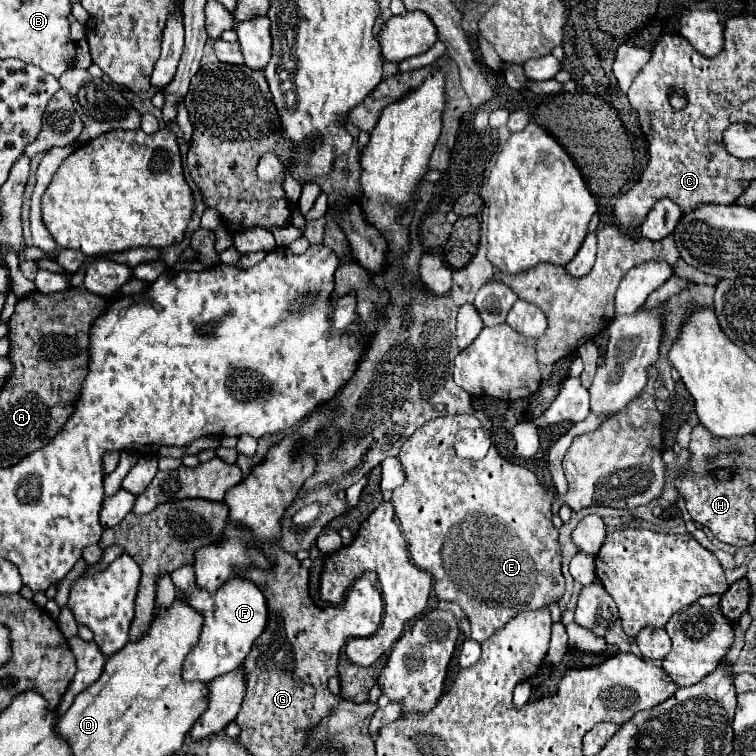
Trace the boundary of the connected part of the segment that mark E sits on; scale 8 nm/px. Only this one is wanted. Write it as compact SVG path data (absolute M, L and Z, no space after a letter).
M445 415L445 417L437 417L429 423L425 423L421 429L417 429L417 433L413 433L401 447L399 451L399 461L401 465L405 467L405 483L393 491L391 495L391 505L395 509L395 517L399 519L401 523L401 531L407 539L407 545L409 545L409 553L411 553L411 559L413 563L431 573L433 575L433 591L437 595L439 601L451 601L451 603L457 603L465 615L469 617L471 621L471 639L475 639L477 643L483 643L485 639L489 639L497 629L501 629L507 621L511 621L513 617L517 617L519 613L523 611L537 611L537 609L545 609L549 607L549 603L553 601L559 601L563 597L563 591L565 591L565 579L563 579L563 573L561 573L561 549L559 549L559 543L557 543L557 529L551 521L551 503L553 503L553 497L555 493L545 489L539 479L535 477L533 471L517 465L517 463L511 463L507 459L503 459L495 447L491 447L485 455L485 459L461 459L455 451L455 443L457 443L457 435L459 431L463 429L479 429L477 427L477 421L473 421L471 415Z

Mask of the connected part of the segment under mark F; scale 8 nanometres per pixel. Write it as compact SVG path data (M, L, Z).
M191 565L173 571L171 579L175 587L181 589L181 597L185 597L189 605L205 615L199 643L185 659L183 677L187 681L213 681L215 677L237 669L251 651L257 637L265 631L269 609L265 609L265 595L261 589L257 589L257 585L247 579L231 579L215 595L209 595L207 591L197 589Z

